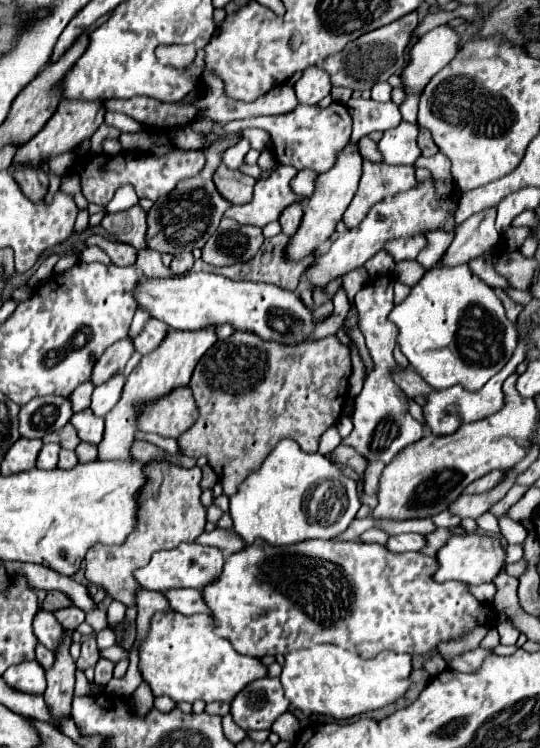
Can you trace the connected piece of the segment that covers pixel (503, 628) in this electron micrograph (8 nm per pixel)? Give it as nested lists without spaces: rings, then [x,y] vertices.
[[[509,618],[498,624],[496,628],[502,645],[514,645],[520,636],[520,632],[514,628]]]

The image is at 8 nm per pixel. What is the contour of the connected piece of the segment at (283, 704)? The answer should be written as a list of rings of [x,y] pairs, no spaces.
[[[266,676],[250,682],[250,686],[234,696],[234,702],[230,702],[230,714],[244,732],[266,730],[288,710],[288,706],[280,680]]]

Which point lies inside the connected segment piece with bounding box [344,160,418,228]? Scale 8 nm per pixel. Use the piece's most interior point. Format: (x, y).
(379, 181)

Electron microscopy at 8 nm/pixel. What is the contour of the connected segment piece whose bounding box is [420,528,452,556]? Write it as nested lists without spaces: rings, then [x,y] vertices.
[[[438,528],[432,534],[426,536],[426,546],[420,551],[427,556],[436,556],[436,552],[446,544],[446,540],[450,538],[450,530],[448,528]]]

